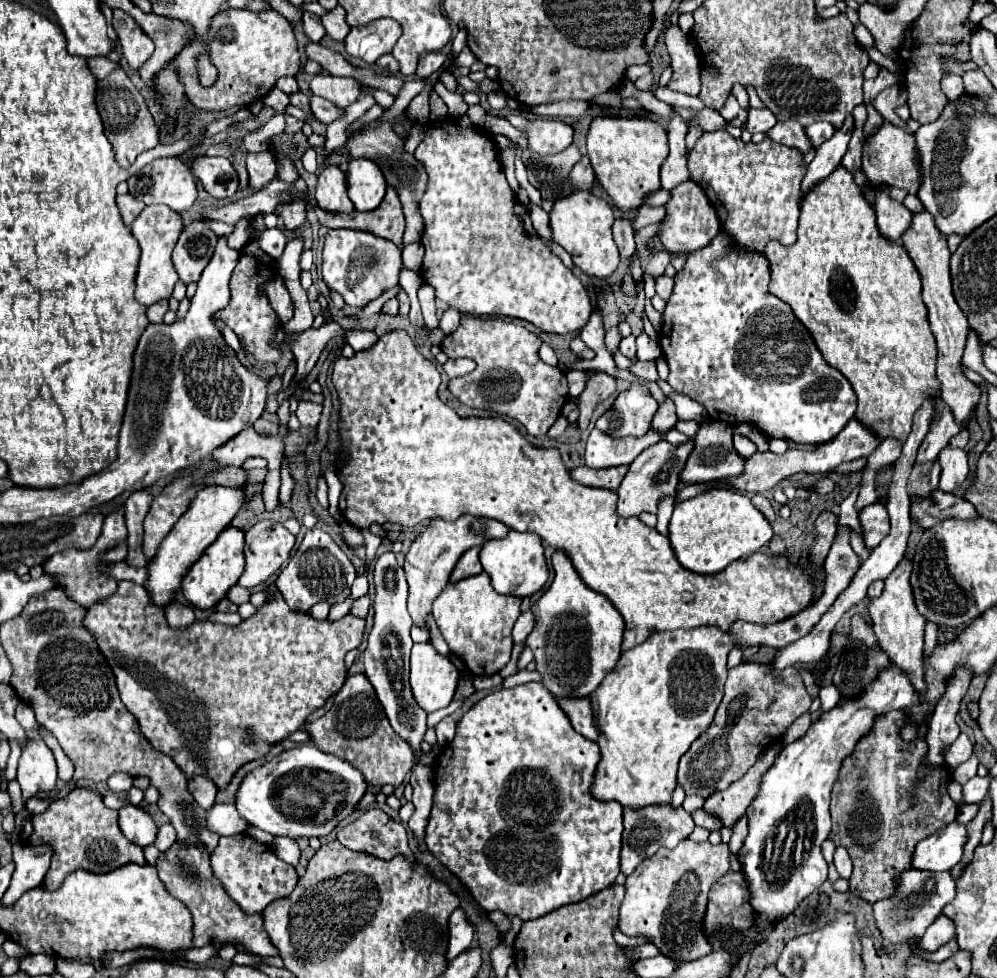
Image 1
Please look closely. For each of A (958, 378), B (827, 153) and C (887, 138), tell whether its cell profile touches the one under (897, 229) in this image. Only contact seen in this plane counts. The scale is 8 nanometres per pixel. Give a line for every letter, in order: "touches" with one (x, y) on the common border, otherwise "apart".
A: touches (907, 227)
B: apart
C: touches (881, 185)

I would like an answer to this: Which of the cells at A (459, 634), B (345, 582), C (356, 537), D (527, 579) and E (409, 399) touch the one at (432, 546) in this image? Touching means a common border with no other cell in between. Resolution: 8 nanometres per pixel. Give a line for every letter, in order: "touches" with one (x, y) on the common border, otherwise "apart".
A: touches (436, 596)
B: apart
C: apart
D: touches (494, 538)
E: touches (475, 516)

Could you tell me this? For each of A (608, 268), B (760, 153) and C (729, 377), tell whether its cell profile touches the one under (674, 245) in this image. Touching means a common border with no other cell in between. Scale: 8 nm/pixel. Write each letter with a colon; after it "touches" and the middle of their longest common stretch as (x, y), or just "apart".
A: apart
B: touches (708, 201)
C: touches (704, 246)

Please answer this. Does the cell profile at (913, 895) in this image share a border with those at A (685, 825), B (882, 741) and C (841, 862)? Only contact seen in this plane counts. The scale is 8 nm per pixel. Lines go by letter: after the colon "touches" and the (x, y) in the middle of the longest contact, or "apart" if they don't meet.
A: apart
B: touches (896, 888)
C: apart

